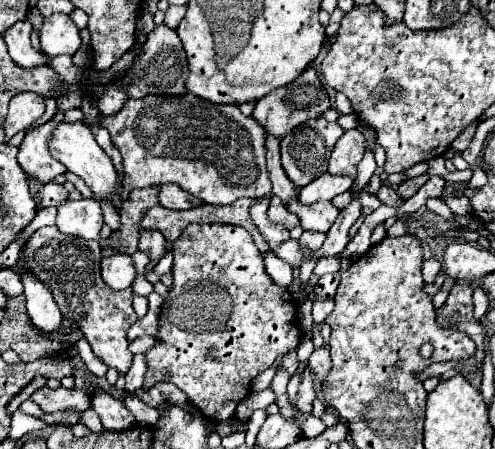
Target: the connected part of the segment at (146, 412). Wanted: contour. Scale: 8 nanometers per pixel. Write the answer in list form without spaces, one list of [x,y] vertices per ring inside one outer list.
[[[125,391],[125,395],[123,395],[123,403],[127,405],[127,409],[137,417],[137,421],[139,423],[149,423],[149,425],[155,425],[155,421],[157,421],[157,411],[153,411],[153,407],[149,407],[149,405],[145,405],[135,393],[127,393]]]

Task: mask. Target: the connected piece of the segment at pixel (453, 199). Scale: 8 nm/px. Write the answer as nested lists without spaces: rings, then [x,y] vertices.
[[[445,195],[445,203],[449,209],[457,215],[473,215],[473,207],[469,207],[467,197],[457,197],[457,195]]]

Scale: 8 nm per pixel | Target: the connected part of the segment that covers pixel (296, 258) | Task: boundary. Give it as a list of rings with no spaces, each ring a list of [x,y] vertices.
[[[289,239],[285,241],[281,247],[275,249],[275,255],[279,259],[283,259],[285,263],[289,263],[293,269],[301,267],[305,261],[311,261],[311,259],[323,259],[319,249],[317,251],[307,251],[301,247],[301,243],[297,239]]]

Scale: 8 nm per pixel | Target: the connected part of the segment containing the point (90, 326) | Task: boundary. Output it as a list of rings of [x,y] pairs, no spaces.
[[[55,225],[37,229],[21,249],[21,257],[15,267],[11,267],[17,275],[21,271],[33,271],[55,297],[65,319],[77,319],[83,337],[89,341],[95,355],[99,355],[109,367],[117,367],[121,375],[131,365],[131,351],[127,349],[127,331],[137,321],[133,311],[133,287],[125,291],[113,291],[101,279],[101,249],[97,241],[77,239],[73,235],[61,235]]]

